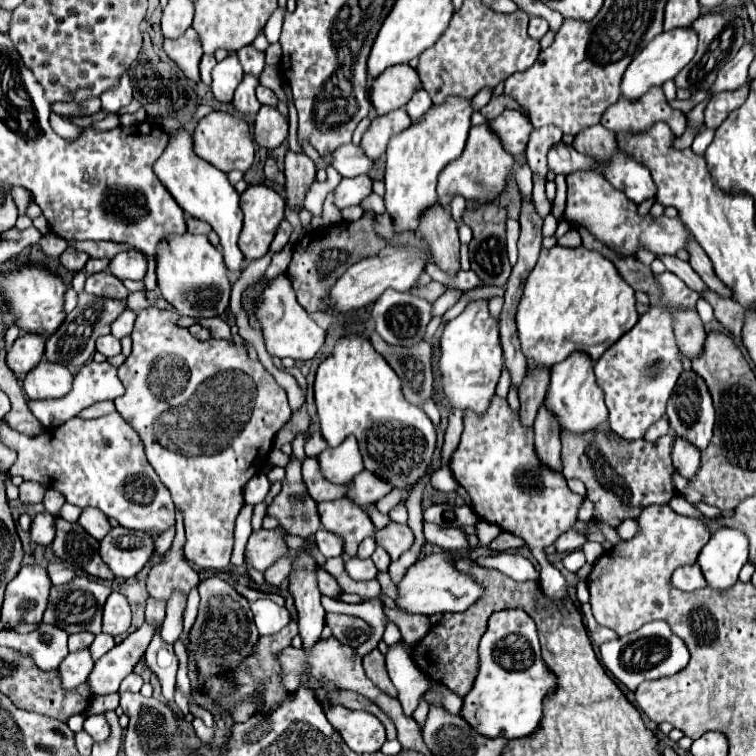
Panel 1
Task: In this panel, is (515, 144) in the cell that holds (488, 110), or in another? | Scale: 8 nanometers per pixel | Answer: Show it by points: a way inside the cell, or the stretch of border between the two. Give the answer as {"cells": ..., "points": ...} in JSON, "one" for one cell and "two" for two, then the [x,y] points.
{"cells":"two","points":[[488,121],[495,120],[506,110],[517,110],[523,113],[523,115],[528,116]]}

